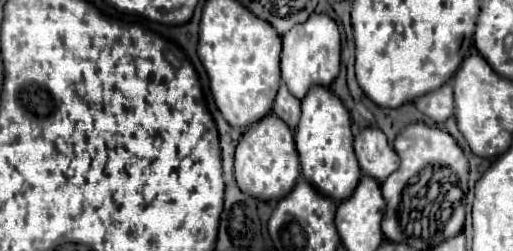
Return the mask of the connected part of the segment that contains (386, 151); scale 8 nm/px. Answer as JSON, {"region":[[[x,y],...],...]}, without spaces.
{"region":[[[378,127],[362,129],[354,139],[354,151],[362,173],[374,177],[378,183],[382,183],[400,165],[396,151],[388,145],[384,131]]]}

